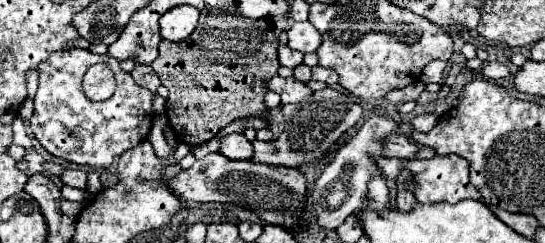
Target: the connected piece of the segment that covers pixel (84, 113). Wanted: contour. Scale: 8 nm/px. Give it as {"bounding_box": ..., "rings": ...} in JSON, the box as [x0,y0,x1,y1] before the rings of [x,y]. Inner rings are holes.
{"bounding_box":[30,48,154,168],"rings":[[[72,48],[54,52],[46,62],[38,66],[38,72],[38,92],[34,96],[34,116],[30,126],[36,140],[50,154],[80,166],[106,168],[116,156],[138,146],[148,136],[154,120],[154,92],[136,84],[130,72],[120,68],[116,58]],[[96,62],[106,62],[116,74],[116,92],[106,102],[92,102],[82,90],[82,76]]]}

